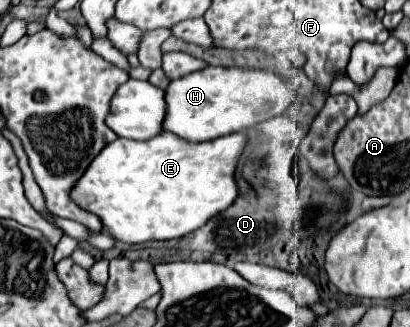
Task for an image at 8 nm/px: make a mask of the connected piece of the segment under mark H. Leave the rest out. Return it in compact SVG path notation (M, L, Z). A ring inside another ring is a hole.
M207 66L199 72L187 74L183 78L171 80L169 86L165 88L165 118L163 118L163 130L187 140L187 142L203 142L203 140L213 140L217 136L233 134L247 130L263 120L269 120L273 116L283 114L297 98L295 88L281 78L275 72L267 70L243 70L243 68L223 68L223 66Z

